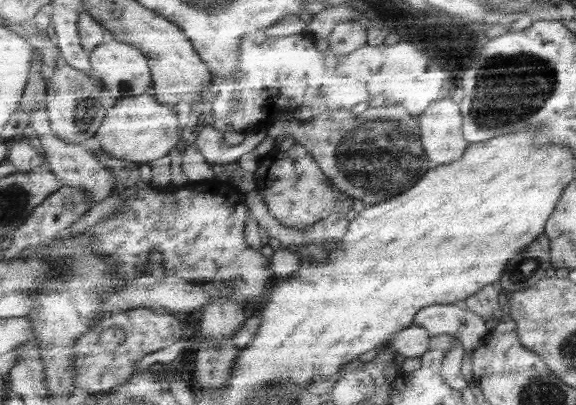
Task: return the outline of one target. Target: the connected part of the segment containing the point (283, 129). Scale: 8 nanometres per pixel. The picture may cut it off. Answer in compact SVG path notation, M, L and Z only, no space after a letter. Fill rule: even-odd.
M400 106L368 108L364 114L334 110L322 116L312 116L306 122L280 118L268 132L270 138L290 134L298 144L304 144L334 188L348 194L348 198L362 200L362 204L378 204L402 194L428 170L426 154L420 144L422 140L418 138L418 124Z

